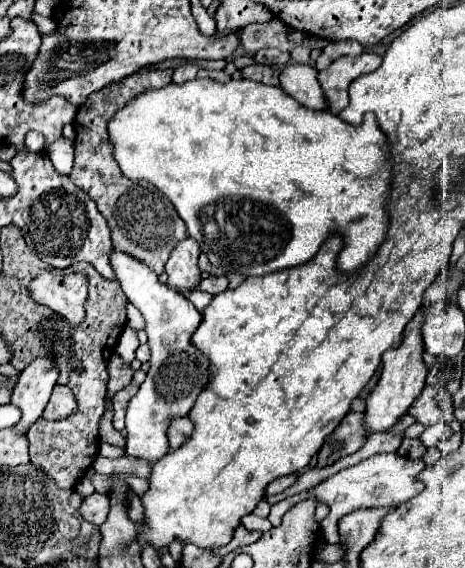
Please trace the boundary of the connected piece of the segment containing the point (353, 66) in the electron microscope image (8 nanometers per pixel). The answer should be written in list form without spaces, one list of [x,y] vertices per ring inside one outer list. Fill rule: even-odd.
[[[364,52],[360,56],[342,56],[326,70],[318,72],[318,82],[322,86],[324,98],[328,102],[330,114],[340,114],[340,110],[348,104],[348,86],[362,74],[374,72],[380,66],[380,56],[372,52]]]

